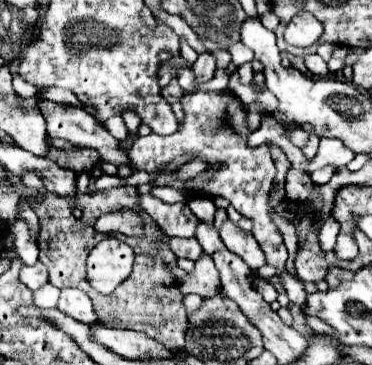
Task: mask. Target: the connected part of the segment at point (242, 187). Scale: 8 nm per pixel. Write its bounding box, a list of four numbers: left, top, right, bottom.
[129,93,305,307]

